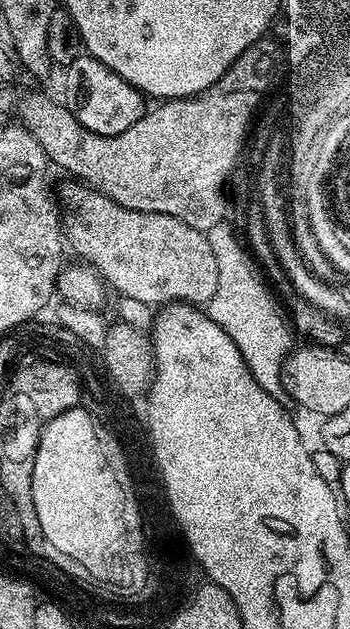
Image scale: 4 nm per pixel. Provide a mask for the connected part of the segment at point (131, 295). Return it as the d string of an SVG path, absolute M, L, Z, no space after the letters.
M81 182L70 183L74 184L66 184L62 188L62 200L60 196L61 207L65 209L65 211L66 208L70 211L70 220L68 216L69 243L70 240L74 243L75 250L86 259L83 261L85 261L89 267L93 268L113 291L115 288L116 291L123 292L123 294L130 300L139 300L142 304L154 304L153 306L165 306L171 302L185 302L195 306L209 305L212 294L216 294L216 282L220 282L220 270L216 270L216 254L212 254L212 246L210 245L210 238L207 233L196 230L184 222L180 222L180 218L176 218L175 216L156 214L155 212L137 212L136 210L130 210L124 206L120 206L115 200L110 200L103 192L96 192L93 188Z

